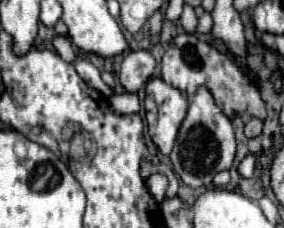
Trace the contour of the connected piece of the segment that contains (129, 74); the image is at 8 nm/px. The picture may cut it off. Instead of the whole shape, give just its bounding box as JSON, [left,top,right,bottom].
[118,49,156,93]

